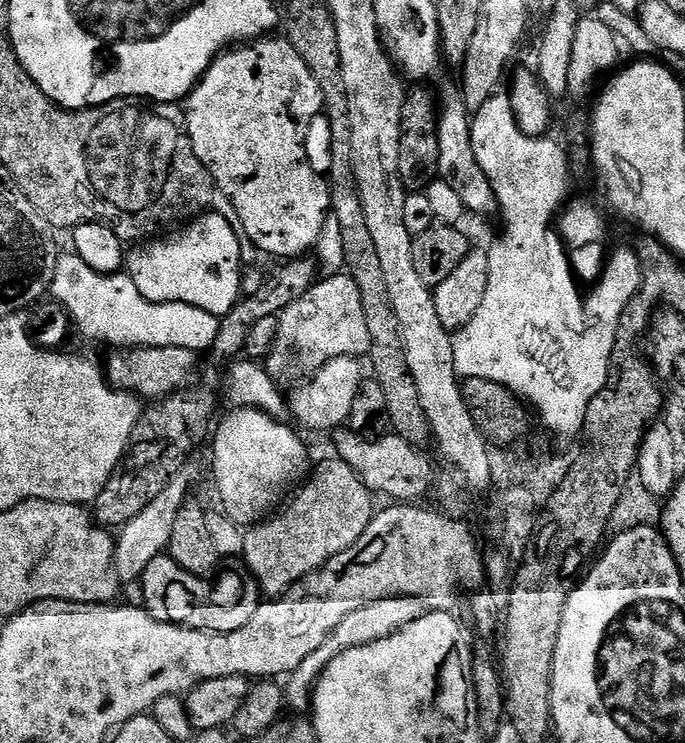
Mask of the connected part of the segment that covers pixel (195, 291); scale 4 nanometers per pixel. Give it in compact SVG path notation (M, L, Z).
M208 210L179 230L133 247L136 249L133 252L131 249L126 256L126 274L138 286L138 294L152 304L189 304L222 318L242 299L241 243L238 229L230 226L226 218Z

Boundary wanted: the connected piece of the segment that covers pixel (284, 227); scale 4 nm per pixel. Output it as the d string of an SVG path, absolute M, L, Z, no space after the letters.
M260 38L255 42L248 42L243 46L236 46L231 50L221 52L212 61L212 65L205 70L203 78L196 83L192 93L183 101L182 111L184 114L184 127L188 129L188 137L192 143L194 154L198 158L198 162L202 162L204 169L211 174L215 191L227 198L234 206L234 210L238 210L238 218L240 219L239 231L246 237L247 243L253 244L265 257L295 258L311 253L315 249L319 235L322 234L323 223L326 222L330 215L332 207L333 189L321 173L319 176L308 165L308 152L304 149L304 135L308 132L308 123L319 112L321 115L324 108L324 96L320 93L318 82L306 66L306 62L299 56L298 51L294 50L294 46L291 45L290 41L286 38L280 38L280 40L268 39Z

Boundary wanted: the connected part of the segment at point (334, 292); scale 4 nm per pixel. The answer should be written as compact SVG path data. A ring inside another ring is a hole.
M339 274L321 279L312 285L306 294L302 294L295 304L286 306L276 320L276 341L266 357L266 371L277 385L285 386L291 380L295 382L311 378L328 360L339 356L363 357L370 349L370 330L366 330L366 314L362 314L362 298L358 286L354 286L352 277Z

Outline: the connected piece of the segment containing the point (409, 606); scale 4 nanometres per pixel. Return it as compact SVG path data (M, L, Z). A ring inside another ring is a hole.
M409 596L370 602L370 606L362 606L362 610L354 610L354 614L350 614L341 625L337 626L326 638L326 642L322 642L322 646L318 646L318 650L314 650L314 654L310 654L310 658L306 658L302 666L298 666L298 670L294 670L287 677L283 685L287 707L291 710L293 708L296 712L307 713L313 693L316 691L317 680L326 670L326 666L330 666L330 662L338 658L338 654L346 650L354 650L354 646L366 646L375 640L390 638L390 634L402 630L410 622L418 622L418 618L425 616L429 610L429 605L425 601Z

